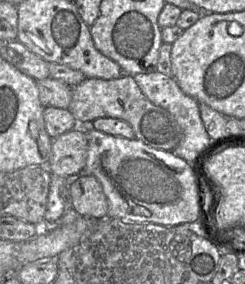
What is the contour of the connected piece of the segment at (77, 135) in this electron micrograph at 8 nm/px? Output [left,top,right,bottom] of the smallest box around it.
[47,126,88,178]

